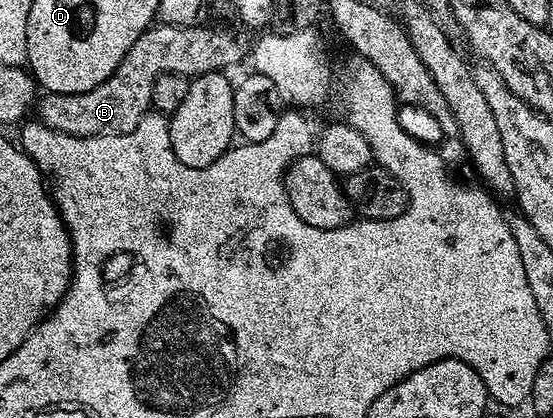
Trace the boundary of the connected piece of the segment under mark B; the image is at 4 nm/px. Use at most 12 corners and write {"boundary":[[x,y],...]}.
{"boundary":[[154,24],[82,93],[46,92],[35,117],[63,135],[123,135],[164,73],[229,71],[225,29]]}

